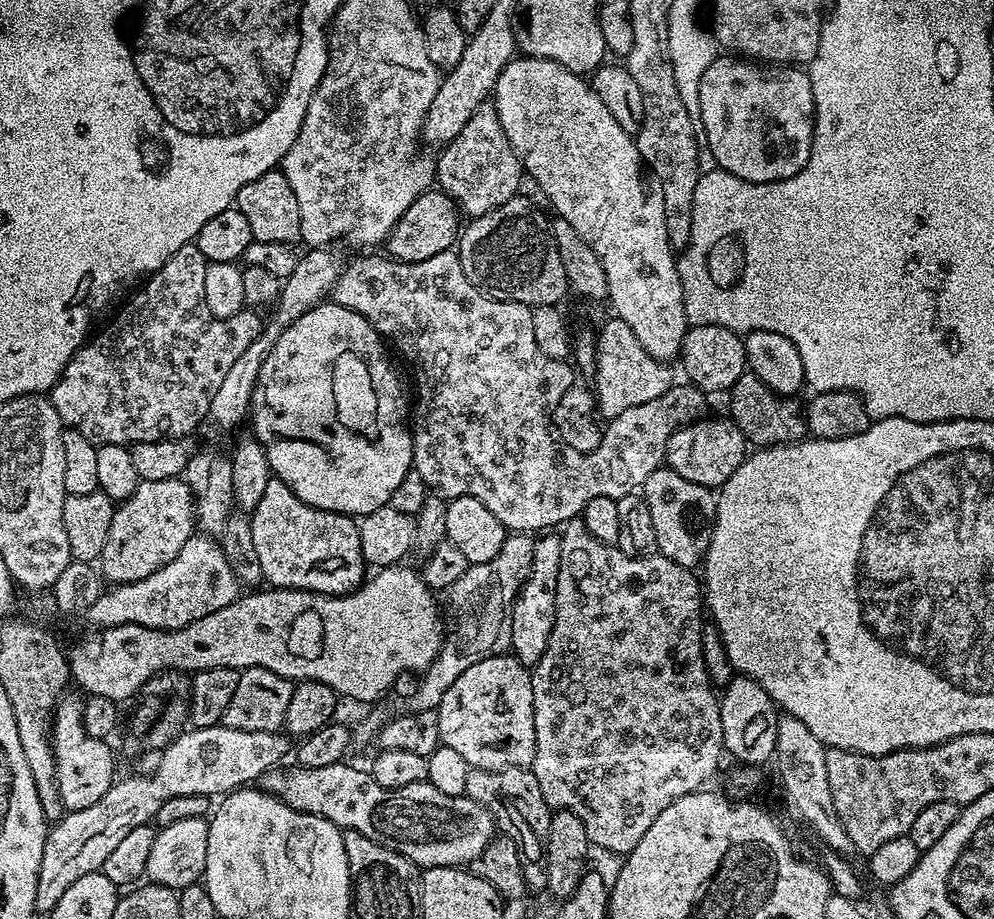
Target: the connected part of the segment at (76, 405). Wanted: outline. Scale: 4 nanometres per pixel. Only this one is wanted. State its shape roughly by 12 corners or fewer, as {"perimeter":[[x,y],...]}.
{"perimeter":[[174,250],[50,393],[97,446],[205,423],[265,326]]}

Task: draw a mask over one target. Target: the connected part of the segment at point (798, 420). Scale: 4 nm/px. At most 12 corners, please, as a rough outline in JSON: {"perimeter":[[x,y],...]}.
{"perimeter":[[746,370],[727,397],[730,418],[757,449],[809,435],[799,399]]}

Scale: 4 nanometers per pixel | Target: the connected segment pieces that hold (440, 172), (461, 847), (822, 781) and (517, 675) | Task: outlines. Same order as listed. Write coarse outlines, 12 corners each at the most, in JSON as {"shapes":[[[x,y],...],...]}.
{"shapes":[[[495,103],[435,157],[435,183],[465,217],[521,191],[520,155]],[[349,762],[277,766],[258,787],[425,868],[497,835],[469,796],[383,788]],[[793,716],[774,765],[801,818],[831,853],[855,848],[838,818],[827,745]],[[511,654],[454,678],[434,711],[469,768],[536,756],[532,673]]]}

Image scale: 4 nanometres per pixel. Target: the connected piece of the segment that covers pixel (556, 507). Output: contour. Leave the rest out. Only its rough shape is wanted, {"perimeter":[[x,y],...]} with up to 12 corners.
{"perimeter":[[452,250],[347,261],[331,303],[416,379],[412,466],[512,534],[639,493],[687,382],[574,450],[573,365]]}

